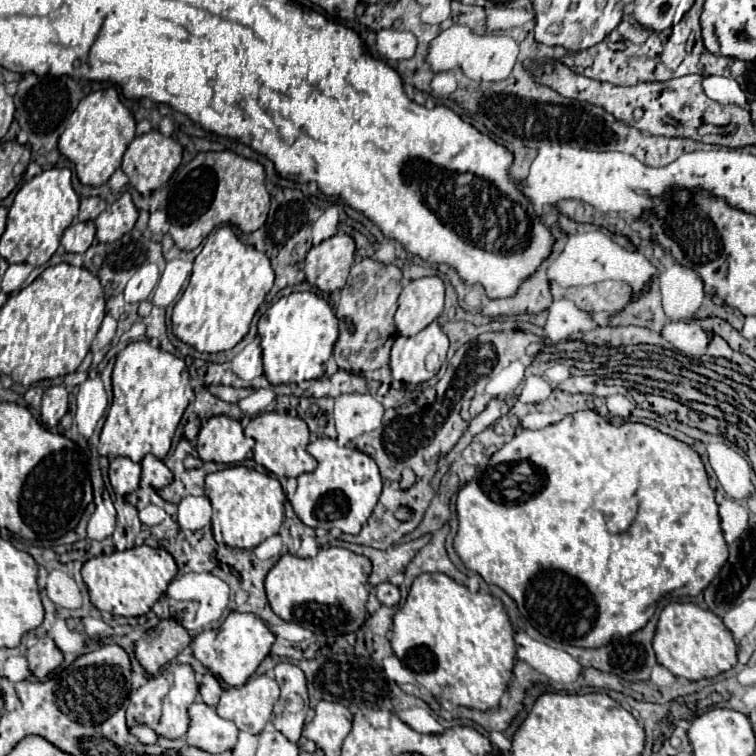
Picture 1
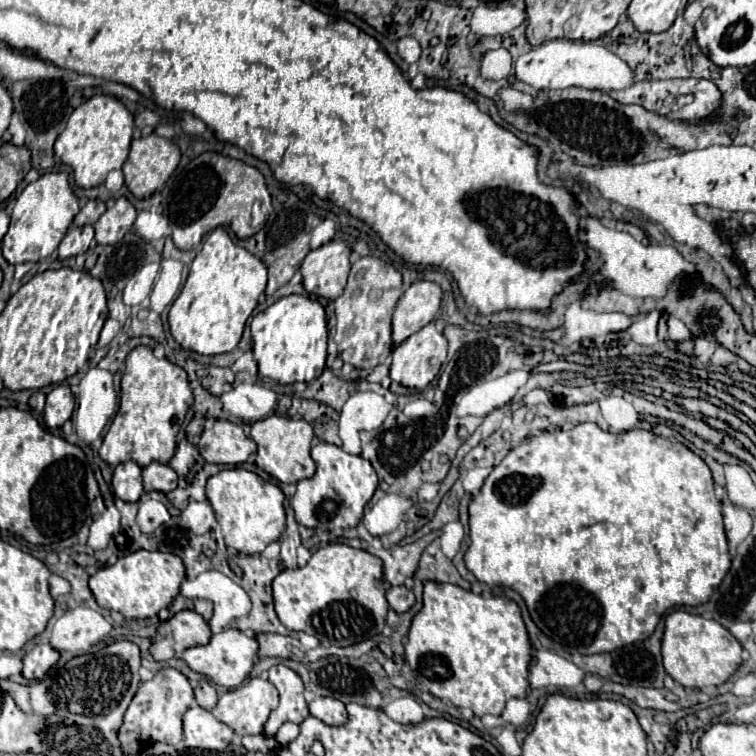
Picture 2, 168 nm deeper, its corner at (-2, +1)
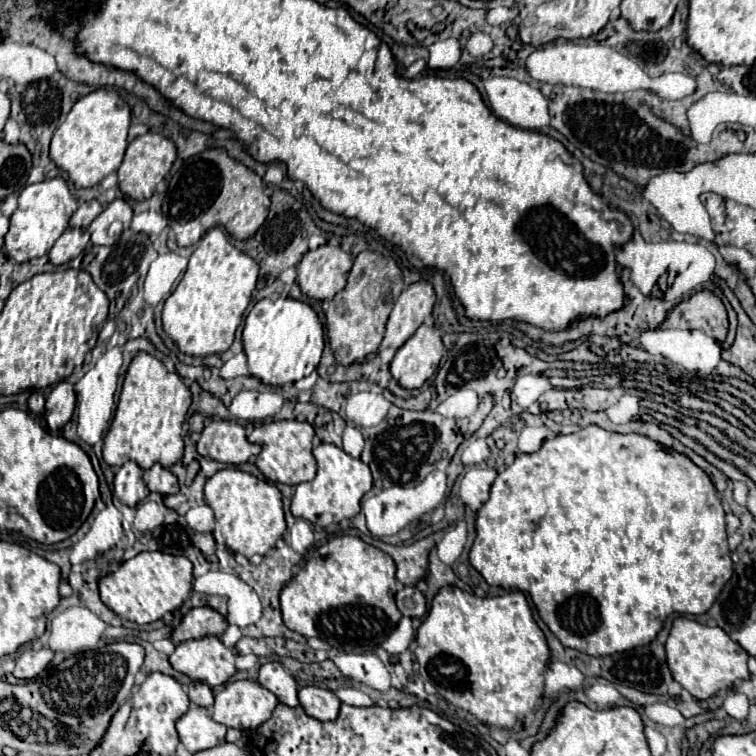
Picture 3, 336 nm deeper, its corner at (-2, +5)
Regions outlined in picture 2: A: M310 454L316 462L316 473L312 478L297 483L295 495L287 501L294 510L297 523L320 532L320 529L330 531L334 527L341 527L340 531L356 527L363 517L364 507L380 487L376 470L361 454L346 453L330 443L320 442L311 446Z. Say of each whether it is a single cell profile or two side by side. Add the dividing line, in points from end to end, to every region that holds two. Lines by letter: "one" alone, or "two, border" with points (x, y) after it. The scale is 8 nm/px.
A: one

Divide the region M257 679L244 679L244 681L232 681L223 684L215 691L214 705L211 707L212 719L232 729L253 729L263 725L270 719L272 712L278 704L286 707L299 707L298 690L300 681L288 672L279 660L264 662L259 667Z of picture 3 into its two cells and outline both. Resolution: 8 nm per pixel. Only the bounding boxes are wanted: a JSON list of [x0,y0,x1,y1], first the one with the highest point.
[[257,660,301,708],[212,679,278,729]]

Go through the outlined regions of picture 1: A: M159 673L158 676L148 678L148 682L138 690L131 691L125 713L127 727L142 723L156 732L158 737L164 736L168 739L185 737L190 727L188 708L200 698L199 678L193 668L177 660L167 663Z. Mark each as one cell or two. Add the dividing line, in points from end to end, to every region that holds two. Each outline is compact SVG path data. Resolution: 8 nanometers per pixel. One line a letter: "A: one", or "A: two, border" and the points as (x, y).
A: one

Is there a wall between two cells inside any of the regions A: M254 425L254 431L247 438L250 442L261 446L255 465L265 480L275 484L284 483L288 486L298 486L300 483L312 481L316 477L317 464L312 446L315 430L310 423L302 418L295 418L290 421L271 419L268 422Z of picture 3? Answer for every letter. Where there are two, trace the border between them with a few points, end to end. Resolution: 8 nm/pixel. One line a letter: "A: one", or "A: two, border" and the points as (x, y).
A: one

